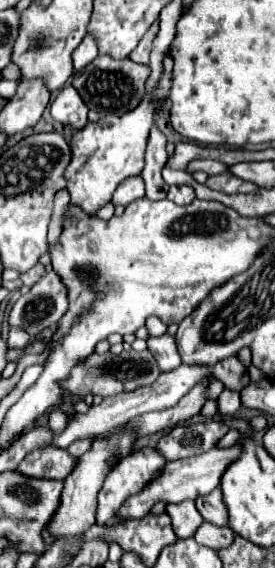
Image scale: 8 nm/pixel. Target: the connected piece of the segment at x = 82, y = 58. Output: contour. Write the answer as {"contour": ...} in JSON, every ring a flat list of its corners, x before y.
{"contour":[[86,34,72,56,74,56,74,70,82,70,88,62,92,62,98,56,98,40,92,34]]}

